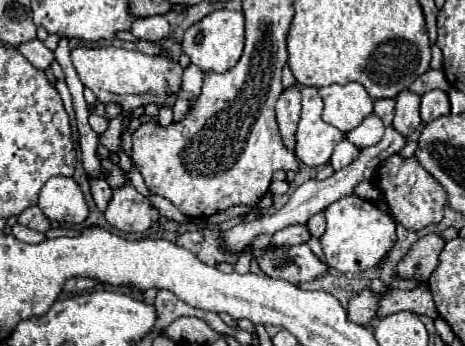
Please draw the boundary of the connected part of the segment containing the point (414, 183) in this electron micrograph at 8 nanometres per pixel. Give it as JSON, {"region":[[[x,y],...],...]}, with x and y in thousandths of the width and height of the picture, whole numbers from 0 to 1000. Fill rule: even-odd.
{"region":[[[856,442],[839,448],[817,477],[804,529],[817,546],[830,592],[839,598],[839,621],[856,645],[865,645],[873,662],[903,668],[920,650],[933,650],[933,645],[951,639],[955,598],[963,587],[959,552],[951,546],[951,535],[942,535],[942,523],[933,523],[933,512],[925,512],[925,500],[916,500],[916,488],[908,488],[908,477],[899,477],[895,454],[873,460]]]}

